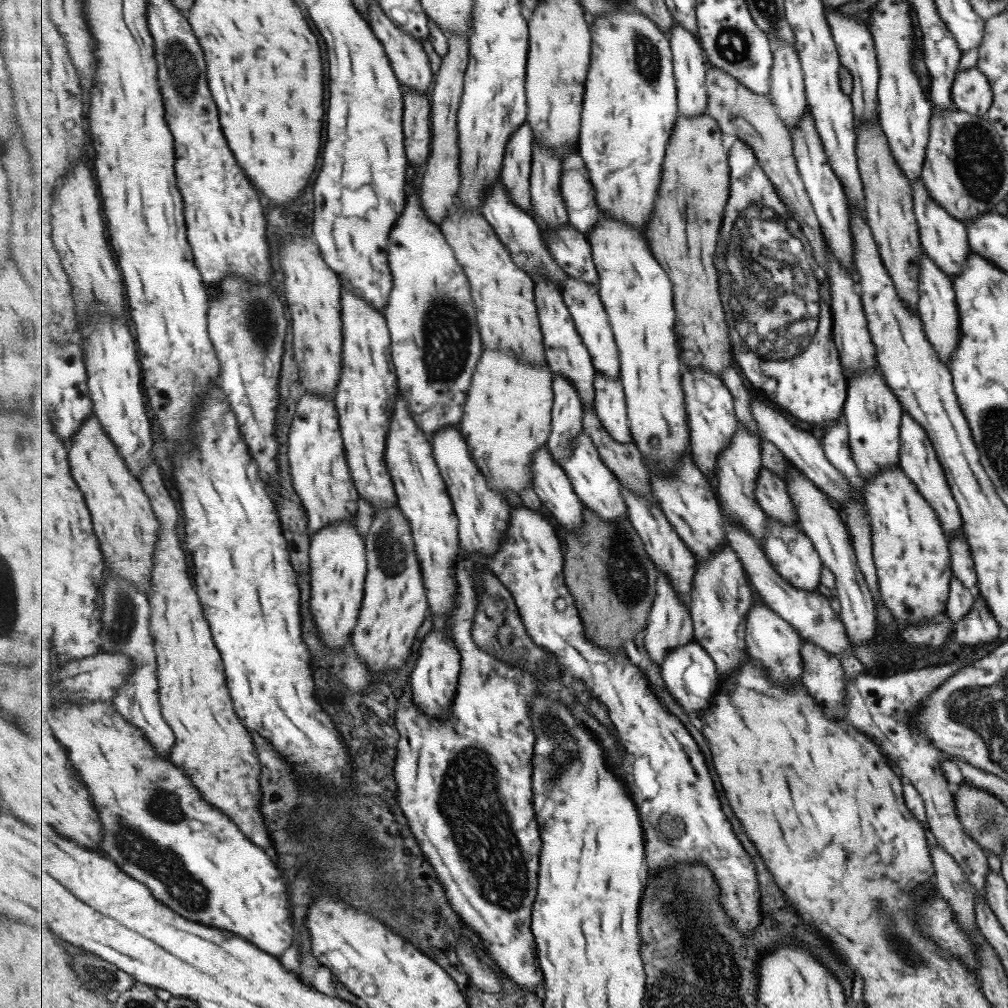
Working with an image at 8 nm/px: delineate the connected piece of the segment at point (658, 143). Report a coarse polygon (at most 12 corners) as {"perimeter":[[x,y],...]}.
{"perimeter":[[591,21],[579,153],[646,235],[678,122],[670,37]]}

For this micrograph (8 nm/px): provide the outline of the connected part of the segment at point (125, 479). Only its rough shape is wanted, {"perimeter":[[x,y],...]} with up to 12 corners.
{"perimeter":[[93,414],[69,446],[108,570],[151,593],[161,522]]}

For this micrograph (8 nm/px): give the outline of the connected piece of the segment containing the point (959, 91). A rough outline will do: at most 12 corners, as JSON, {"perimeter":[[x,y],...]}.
{"perimeter":[[958,69],[951,83],[953,108],[985,116],[992,101],[987,77]]}

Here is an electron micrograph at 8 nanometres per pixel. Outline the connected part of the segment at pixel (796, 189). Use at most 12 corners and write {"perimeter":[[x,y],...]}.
{"perimeter":[[709,65],[708,113],[754,148],[829,280],[825,243],[772,97]]}

